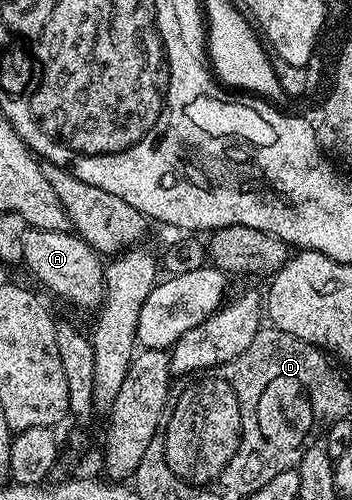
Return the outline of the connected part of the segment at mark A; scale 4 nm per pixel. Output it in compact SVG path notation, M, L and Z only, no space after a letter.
M28 227L23 236L22 264L31 268L32 275L49 292L59 297L68 297L73 304L83 309L95 311L102 306L105 292L104 262L100 254L74 232Z

